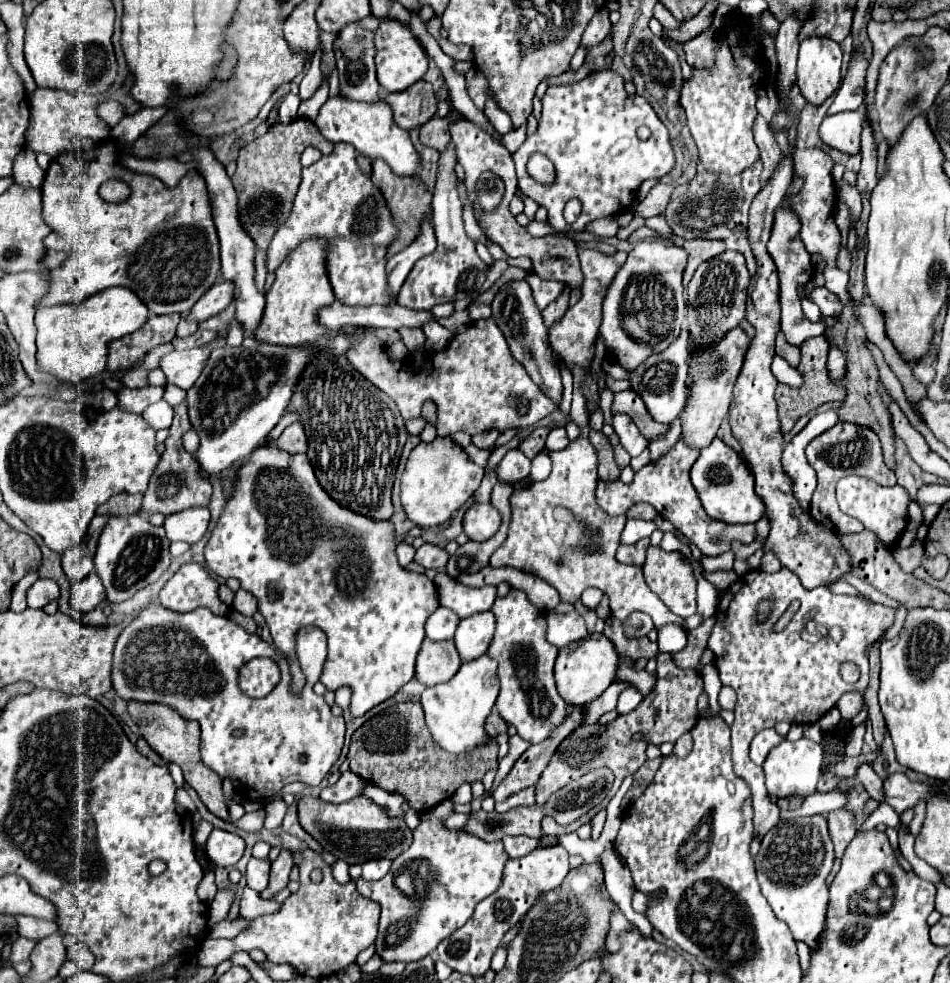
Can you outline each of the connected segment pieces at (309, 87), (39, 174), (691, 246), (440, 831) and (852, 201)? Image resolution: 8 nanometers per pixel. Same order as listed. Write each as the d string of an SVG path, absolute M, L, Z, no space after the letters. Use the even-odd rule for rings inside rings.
M321 45L315 49L315 53L313 53L313 57L311 57L311 67L305 71L305 77L303 77L303 81L301 81L301 85L299 85L299 97L302 100L307 100L313 93L315 93L315 89L321 85L321 79L323 79L323 73L321 73L321 69L319 69L319 63L321 63Z
M25 149L25 151L21 151L21 155L17 155L17 161L13 165L15 183L19 183L23 187L41 187L43 175L45 175L45 171L37 165L35 153L31 149Z
M687 239L683 243L683 249L689 253L689 263L685 269L685 285L691 281L695 269L699 267L701 261L719 255L725 249L725 241L723 239Z
M445 799L431 811L423 813L421 823L413 831L413 843L411 847L401 853L393 865L391 871L381 881L365 881L357 879L357 891L363 897L369 897L381 905L381 921L379 921L379 935L377 935L377 955L383 961L417 961L429 955L445 937L449 937L453 931L457 931L465 921L473 915L473 909L479 901L483 901L487 895L491 895L501 879L505 863L509 861L507 851L503 849L503 841L483 841L475 835L469 835L465 829L447 829L445 819L455 813L453 801ZM429 865L431 875L427 879L421 879L419 867ZM389 927L395 927L393 933L389 933Z
M845 181L837 183L837 191L839 191L839 199L847 205L847 209L852 215L852 226L854 226L859 219L859 215L861 215L861 195L859 195L859 191L855 187L847 185Z

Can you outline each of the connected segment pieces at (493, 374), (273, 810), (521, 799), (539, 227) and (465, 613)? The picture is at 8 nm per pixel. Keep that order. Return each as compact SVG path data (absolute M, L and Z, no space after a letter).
M493 317L473 321L465 333L453 337L453 341L449 343L449 347L445 351L441 351L437 355L429 355L425 365L421 367L421 371L417 375L413 375L413 365L409 361L389 361L387 359L387 351L385 351L383 343L375 337L371 327L367 329L361 343L357 343L353 349L349 349L347 361L353 365L355 371L359 371L377 389L385 391L395 401L403 419L419 417L421 405L427 399L431 399L437 405L437 435L439 437L441 435L453 435L457 431L477 435L477 433L489 431L491 427L495 427L499 431L505 431L509 427L513 427L513 429L527 427L527 425L541 421L545 415L549 415L555 409L553 401L547 395L543 395L543 391L533 383L533 379L529 377L525 367L511 355L511 349L505 341L505 335L501 333L501 329L493 321Z
M277 799L277 801L269 803L264 809L266 812L264 827L275 828L281 826L283 817L285 817L285 811L287 811L285 801L283 799Z
M527 787L527 789L523 789L523 791L511 795L511 797L505 799L503 803L499 803L497 809L499 809L499 811L509 811L509 809L519 807L519 805L523 805L523 807L535 805L535 787Z
M531 221L531 223L527 225L527 231L534 237L543 237L545 235L558 233L548 221Z
M437 573L433 583L437 587L441 607L451 609L453 613L457 613L459 619L489 611L497 597L497 591L493 585L469 587L469 585L457 583L457 579L449 577L447 573Z

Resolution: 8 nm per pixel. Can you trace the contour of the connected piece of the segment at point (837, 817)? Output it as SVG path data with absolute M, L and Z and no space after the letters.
M837 809L837 811L827 813L827 823L829 823L829 835L831 835L833 845L835 845L835 857L841 859L845 847L855 837L853 817L845 809Z

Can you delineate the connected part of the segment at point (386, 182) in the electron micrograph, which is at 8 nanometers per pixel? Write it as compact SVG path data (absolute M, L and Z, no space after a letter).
M381 159L373 161L371 181L383 193L383 197L385 197L385 201L389 205L391 217L393 217L393 225L397 227L397 237L389 245L387 255L385 255L385 259L389 259L395 253L399 253L403 247L407 247L417 237L421 219L425 219L425 217L431 215L431 197L433 195L423 187L423 183L421 183L419 177L399 177L399 175L393 175L393 171L389 171L389 167L385 167L385 163L381 163Z

